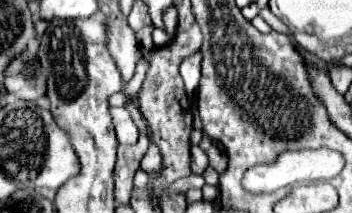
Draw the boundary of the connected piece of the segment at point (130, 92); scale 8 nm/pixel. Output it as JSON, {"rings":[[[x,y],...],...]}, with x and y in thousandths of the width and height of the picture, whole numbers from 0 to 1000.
{"rings":[[[403,272],[403,282],[392,291],[392,329],[386,329],[381,366],[375,366],[375,376],[358,394],[358,413],[352,413],[358,460],[369,460],[369,469],[381,469],[381,460],[386,460],[386,441],[392,441],[392,432],[398,432],[398,413],[403,413],[403,376],[409,376],[415,329],[420,329],[420,300],[415,300],[415,272]]]}

